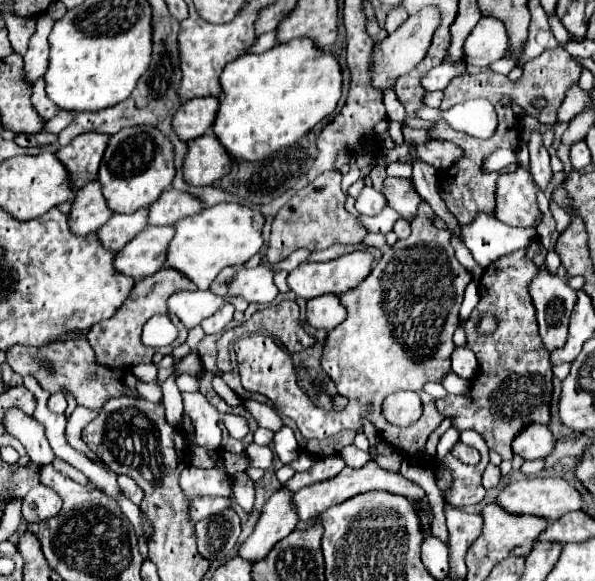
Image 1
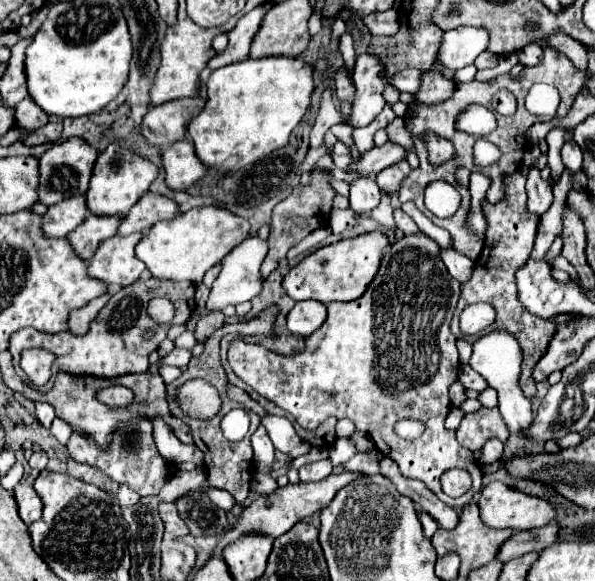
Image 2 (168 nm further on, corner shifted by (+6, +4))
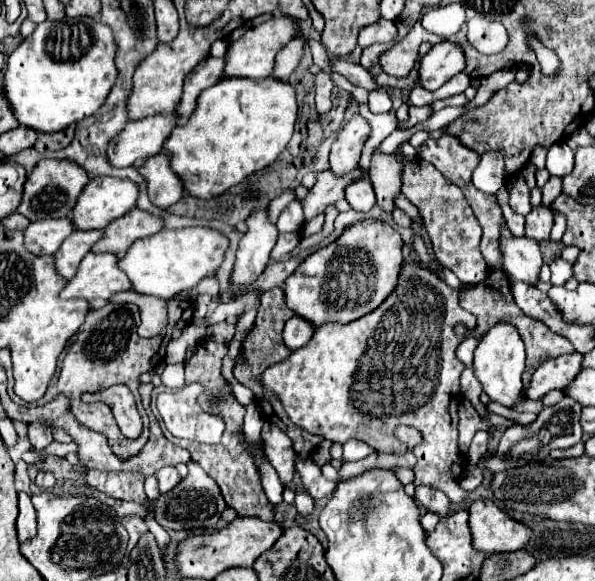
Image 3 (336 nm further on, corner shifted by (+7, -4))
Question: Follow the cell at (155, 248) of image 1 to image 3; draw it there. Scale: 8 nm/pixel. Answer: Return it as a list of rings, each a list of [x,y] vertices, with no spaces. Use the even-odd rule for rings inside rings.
[[[88,253],[76,275],[60,291],[62,299],[108,301],[114,293],[128,291],[130,281],[118,269],[118,257],[112,253]]]

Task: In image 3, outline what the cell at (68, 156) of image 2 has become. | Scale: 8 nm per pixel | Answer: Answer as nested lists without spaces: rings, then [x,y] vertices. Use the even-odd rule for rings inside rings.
[[[40,159],[40,163],[36,163],[34,171],[28,175],[24,183],[24,197],[16,213],[28,217],[30,221],[40,221],[48,217],[52,219],[70,217],[72,207],[76,205],[76,199],[88,181],[90,177],[84,173],[82,167],[76,167],[76,163],[58,161],[58,159]]]

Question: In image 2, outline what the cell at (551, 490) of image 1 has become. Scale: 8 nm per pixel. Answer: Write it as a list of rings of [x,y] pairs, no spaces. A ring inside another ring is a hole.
[[[491,481],[483,487],[481,491],[481,499],[479,499],[479,509],[481,509],[481,519],[485,525],[489,527],[499,527],[499,529],[513,529],[513,531],[525,531],[525,529],[535,529],[535,527],[543,527],[549,521],[553,521],[553,515],[557,511],[553,511],[553,505],[547,499],[535,497],[535,495],[527,495],[515,487],[509,487],[501,481]]]

